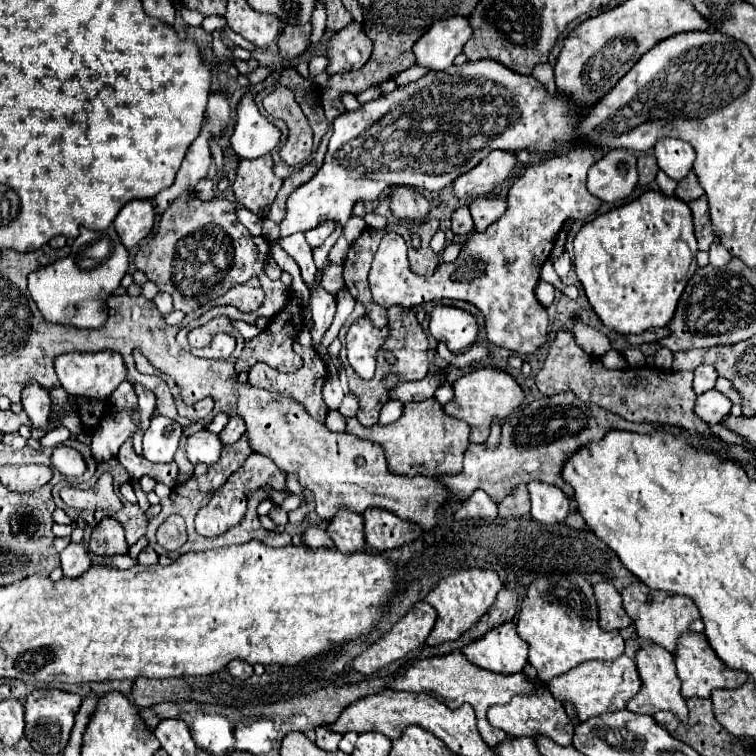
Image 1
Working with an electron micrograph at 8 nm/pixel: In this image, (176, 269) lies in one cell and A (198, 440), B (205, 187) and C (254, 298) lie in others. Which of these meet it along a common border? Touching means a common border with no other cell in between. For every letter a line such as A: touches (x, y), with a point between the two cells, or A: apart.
A: apart
B: touches (201, 198)
C: touches (246, 282)

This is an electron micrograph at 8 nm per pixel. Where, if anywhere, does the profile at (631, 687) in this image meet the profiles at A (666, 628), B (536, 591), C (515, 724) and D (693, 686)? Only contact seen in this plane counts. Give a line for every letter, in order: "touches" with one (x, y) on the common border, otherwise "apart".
A: apart
B: touches (583, 662)
C: touches (553, 696)
D: apart

